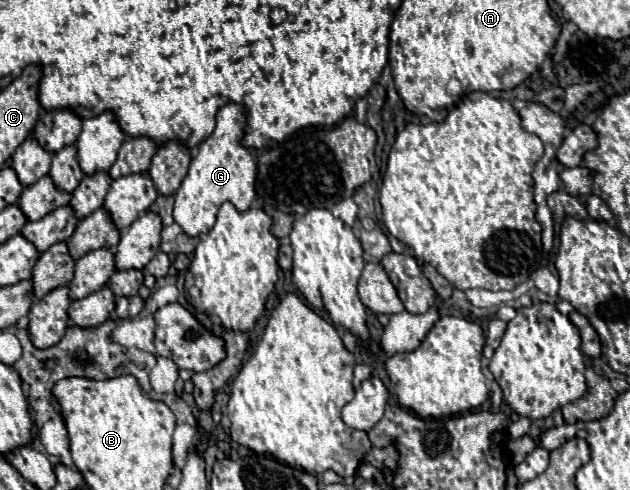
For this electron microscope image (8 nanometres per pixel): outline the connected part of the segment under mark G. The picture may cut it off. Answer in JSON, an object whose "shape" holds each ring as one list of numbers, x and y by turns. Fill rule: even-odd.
{"shape":[[240,104,222,106,216,114,214,132,194,152,190,170,174,196,176,198,174,222,190,238,206,234,214,226,216,212,222,202,232,202,236,210,246,212,256,196,256,192,254,192,256,162,254,162,252,154,246,148,242,148,242,144,240,144,240,138,244,134,244,124,246,124,246,114]]}

